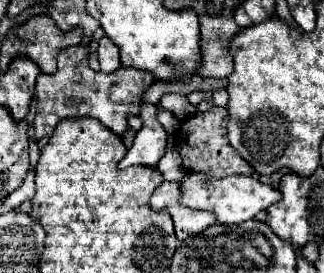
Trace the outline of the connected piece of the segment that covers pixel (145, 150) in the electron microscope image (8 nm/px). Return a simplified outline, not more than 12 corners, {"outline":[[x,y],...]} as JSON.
{"outline":[[141,105],[143,129],[119,169],[157,167],[167,133],[157,105]]}

